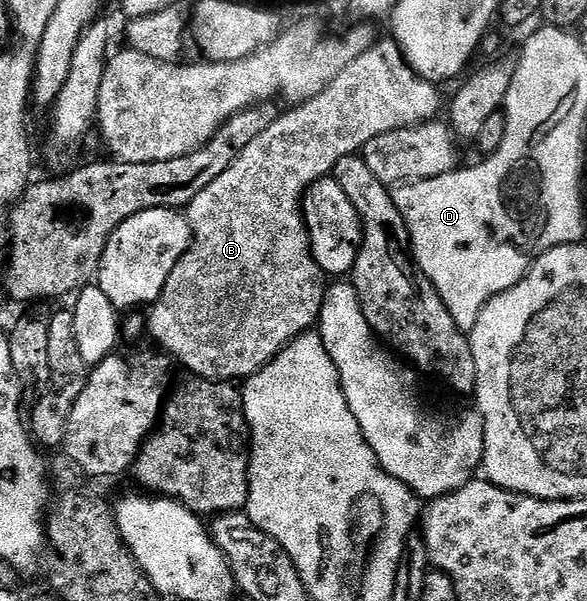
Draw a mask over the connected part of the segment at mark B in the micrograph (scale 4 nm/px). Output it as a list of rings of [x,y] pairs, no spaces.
[[[376,42],[370,51],[360,55],[335,79],[330,87],[316,95],[314,99],[308,99],[307,102],[294,106],[286,115],[285,112],[278,114],[275,122],[267,129],[263,129],[263,133],[259,133],[259,137],[255,137],[255,141],[251,141],[251,145],[247,145],[247,149],[243,149],[243,153],[237,158],[235,165],[231,165],[231,169],[227,169],[227,173],[215,177],[215,181],[211,181],[211,185],[207,185],[207,189],[203,189],[203,193],[199,193],[199,197],[195,197],[195,201],[189,203],[187,218],[189,228],[193,230],[193,240],[189,242],[187,253],[183,253],[183,257],[179,257],[179,265],[175,265],[175,269],[171,269],[171,277],[167,277],[167,285],[163,285],[163,293],[157,298],[157,302],[152,304],[147,315],[147,331],[150,336],[153,334],[154,341],[158,343],[156,346],[176,362],[178,359],[189,370],[190,376],[214,381],[244,381],[255,372],[263,370],[284,347],[288,346],[292,339],[297,339],[306,331],[318,326],[321,306],[327,290],[327,276],[315,261],[313,251],[309,247],[309,237],[305,230],[303,214],[305,190],[315,181],[326,178],[340,159],[358,154],[367,145],[367,141],[371,141],[383,133],[391,133],[400,127],[418,127],[420,123],[436,120],[438,118],[437,110],[440,107],[442,110],[443,107],[443,99],[441,103],[441,95],[437,92],[440,90],[434,84],[428,83],[426,79],[420,79],[410,69],[405,54],[401,52],[401,48],[397,46],[396,42],[388,42]]]

